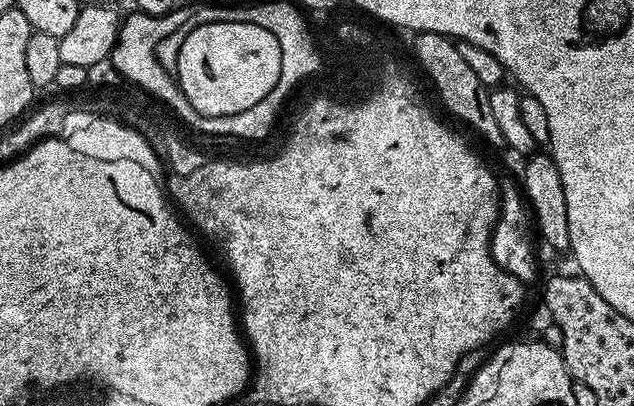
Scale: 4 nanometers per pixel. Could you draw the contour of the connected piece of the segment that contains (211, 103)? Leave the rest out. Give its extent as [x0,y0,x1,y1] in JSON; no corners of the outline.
[180,24,280,112]

